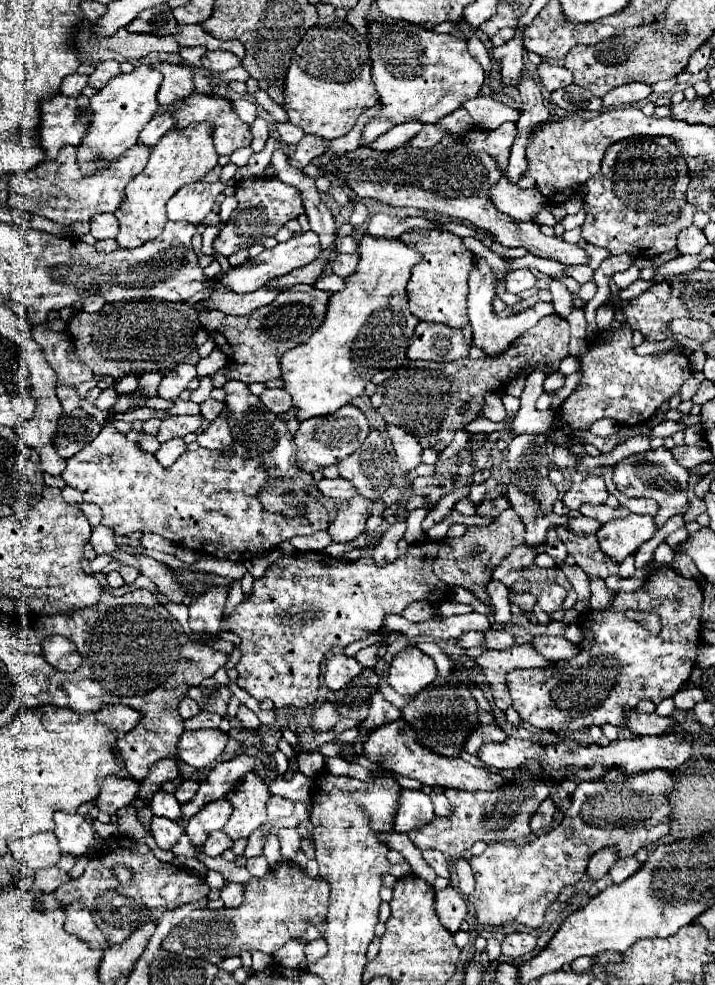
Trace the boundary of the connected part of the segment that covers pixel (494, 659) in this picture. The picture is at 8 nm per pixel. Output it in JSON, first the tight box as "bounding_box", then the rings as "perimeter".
{"bounding_box":[476,644,552,710],"perimeter":[[[520,644],[512,646],[506,650],[486,650],[482,656],[476,658],[478,666],[484,670],[488,684],[492,686],[496,706],[500,710],[508,710],[512,706],[510,690],[506,684],[506,676],[516,670],[516,668],[550,668],[552,664],[544,658],[538,656],[536,648],[532,644]]]}

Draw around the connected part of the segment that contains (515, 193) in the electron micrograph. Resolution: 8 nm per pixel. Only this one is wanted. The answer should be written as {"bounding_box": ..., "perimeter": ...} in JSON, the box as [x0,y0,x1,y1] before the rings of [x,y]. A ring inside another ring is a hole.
{"bounding_box":[490,176,550,222],"perimeter":[[[504,176],[494,186],[494,192],[490,192],[494,204],[498,204],[498,210],[506,212],[518,222],[534,222],[538,212],[550,206],[550,200],[546,200],[538,188],[522,190],[516,184],[510,184]]]}

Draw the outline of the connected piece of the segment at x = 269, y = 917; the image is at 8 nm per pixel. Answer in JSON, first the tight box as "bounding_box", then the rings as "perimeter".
{"bounding_box":[162,862,330,964],"perimeter":[[[282,862],[264,878],[252,878],[246,886],[246,896],[240,907],[224,912],[214,912],[208,920],[182,920],[162,942],[162,948],[170,948],[172,954],[184,954],[188,958],[202,958],[218,964],[226,956],[238,956],[240,950],[260,950],[274,954],[288,940],[298,938],[308,926],[322,926],[330,906],[328,884],[318,876],[310,878],[302,868],[292,862]]]}

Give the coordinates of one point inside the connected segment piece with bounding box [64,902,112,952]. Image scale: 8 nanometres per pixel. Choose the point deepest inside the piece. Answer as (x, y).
(79, 921)

